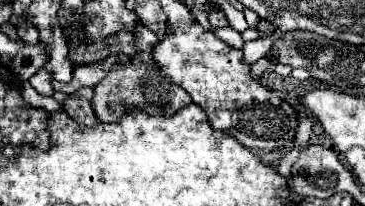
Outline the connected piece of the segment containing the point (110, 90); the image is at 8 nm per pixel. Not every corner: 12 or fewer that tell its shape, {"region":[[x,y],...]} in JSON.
{"region":[[136,28],[138,54],[94,88],[100,122],[128,110],[174,116],[192,104],[152,58],[158,44]]}

